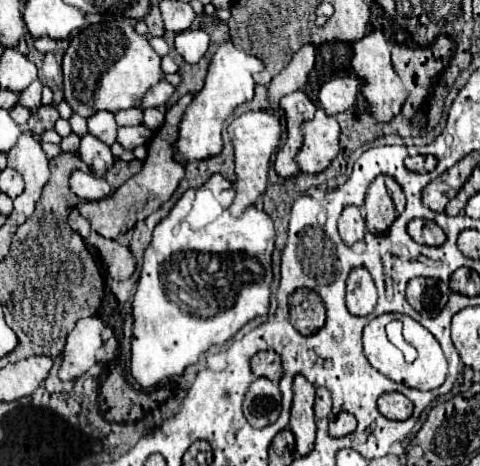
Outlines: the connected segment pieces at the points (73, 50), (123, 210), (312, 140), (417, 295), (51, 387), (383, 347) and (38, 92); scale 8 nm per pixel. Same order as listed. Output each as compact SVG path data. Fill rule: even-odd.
M126 20L92 24L70 40L62 60L64 98L80 116L92 116L98 110L116 114L122 108L138 108L148 88L164 76L160 56L154 52L146 36L134 32Z
M186 94L166 112L166 120L160 126L160 130L156 130L154 138L150 140L148 158L144 160L142 170L138 174L134 174L128 182L124 182L112 196L106 196L100 200L90 200L90 202L80 202L76 206L78 212L90 220L90 226L94 232L114 240L114 238L118 238L118 234L124 234L126 230L130 230L138 220L144 220L154 210L158 210L160 204L166 202L174 194L178 182L184 178L184 166L174 160L172 144L178 138L178 124L180 124L180 118L182 118L186 106L190 104L190 100L192 100L192 94Z
M322 108L316 116L302 124L304 144L296 154L296 164L306 174L318 174L328 168L330 160L338 154L340 126L334 116L328 116Z
M424 276L412 278L406 288L408 304L424 318L436 316L446 306L448 294L450 294L450 288L442 280L424 278Z
M54 358L54 366L52 366L48 378L44 380L44 386L46 386L48 392L62 392L62 382L60 382L60 378L56 376L58 366L60 366L60 358Z
M390 312L390 314L380 314L378 318L372 318L372 320L364 326L362 342L364 342L364 354L366 354L368 362L370 362L378 372L382 372L384 376L388 376L388 378L394 380L394 382L400 382L400 384L406 384L406 386L418 388L418 390L434 390L434 388L442 386L444 380L446 380L448 366L446 366L446 358L444 358L444 354L442 354L442 348L440 348L438 340L436 340L420 322L416 322L414 318L410 318L410 316L406 316L406 314L394 314L394 312ZM394 318L398 318L398 320L404 322L404 330L402 330L404 340L418 350L418 358L416 358L416 362L412 362L412 364L408 364L408 362L404 360L402 352L386 338L384 326L386 326L390 320L394 320Z
M36 80L36 82L32 82L24 92L20 92L18 104L26 106L28 110L36 110L36 108L40 106L40 96L42 96L42 82Z

